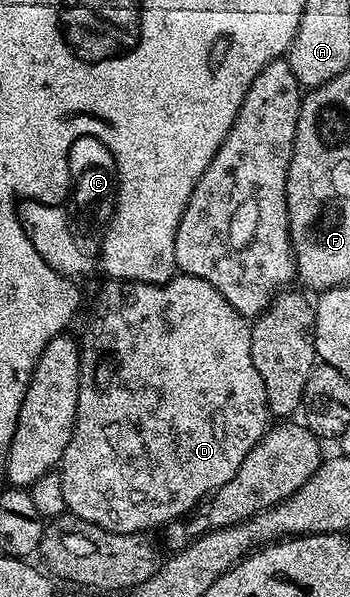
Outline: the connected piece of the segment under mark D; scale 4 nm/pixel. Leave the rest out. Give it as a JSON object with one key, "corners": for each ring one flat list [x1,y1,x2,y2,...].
{"corners":[[175,275,162,285,150,285,147,281,110,279,98,293,90,318,86,321,86,334,80,337,80,383,78,384,78,406,74,420,74,434,68,439,68,447,62,456,60,472,64,483,64,503,67,510,80,519,94,523,106,531,116,533,142,533,150,531,153,525,162,525,181,513,186,513,202,496,212,495,244,463,244,455,256,447,256,443,266,434,268,410,264,379,252,363,252,343,250,342,251,322,234,310,232,303,204,279,185,275]]}

